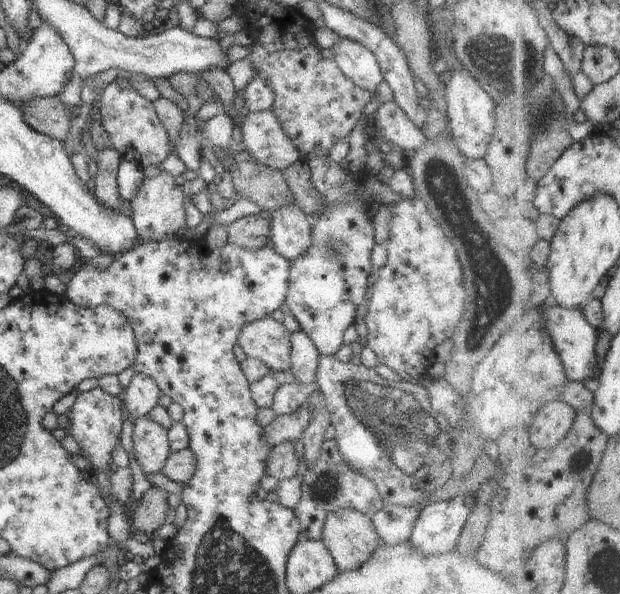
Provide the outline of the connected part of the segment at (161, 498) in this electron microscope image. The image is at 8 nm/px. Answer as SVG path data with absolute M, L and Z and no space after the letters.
M152 485L135 503L136 507L132 518L133 531L147 535L164 526L169 510L168 496L169 493L164 488Z

